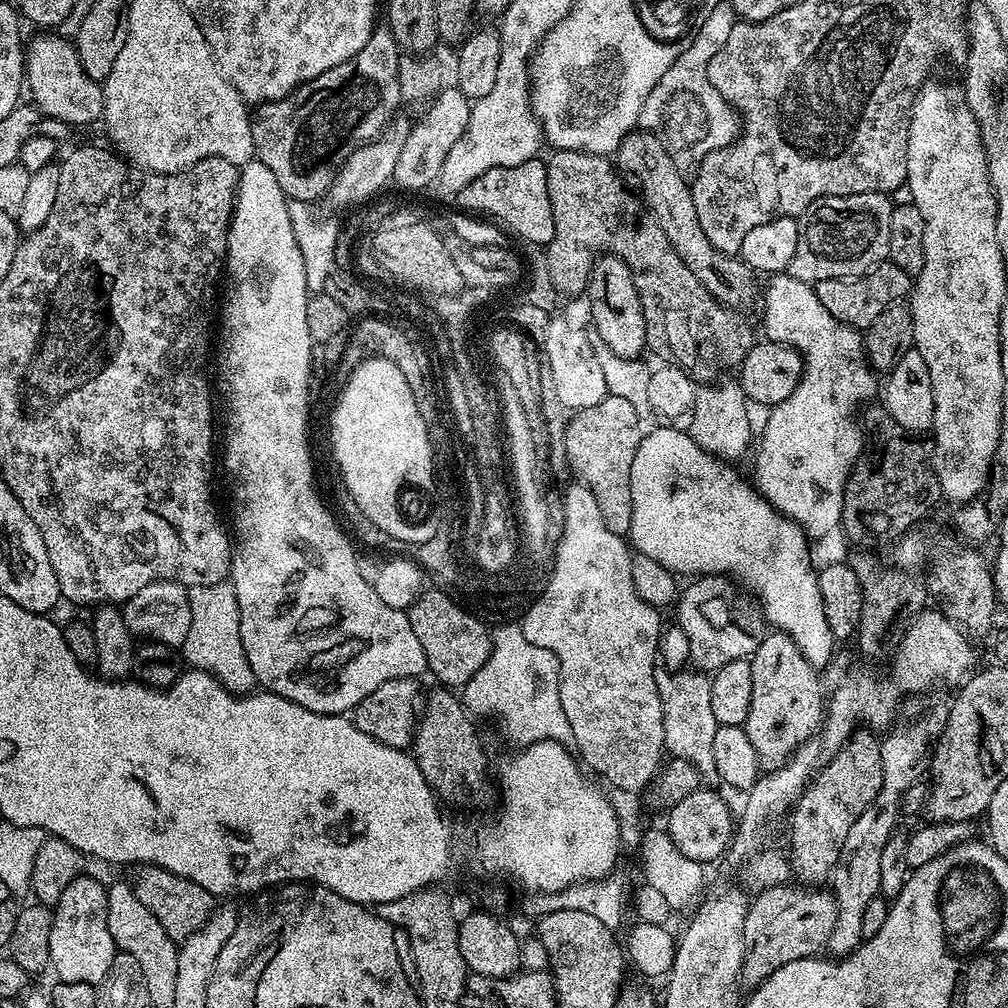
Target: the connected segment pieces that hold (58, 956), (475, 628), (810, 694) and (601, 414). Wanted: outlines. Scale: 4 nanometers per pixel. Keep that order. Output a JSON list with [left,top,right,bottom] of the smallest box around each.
[[50,874,118,984],[407,586,492,690],[742,630,826,773],[564,396,642,537]]

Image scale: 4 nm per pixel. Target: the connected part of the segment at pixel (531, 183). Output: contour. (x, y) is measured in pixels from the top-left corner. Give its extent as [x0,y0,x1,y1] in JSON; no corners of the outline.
[454,158,554,246]

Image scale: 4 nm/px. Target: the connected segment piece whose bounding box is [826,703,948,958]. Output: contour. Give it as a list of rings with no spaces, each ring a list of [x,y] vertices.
[[[942,703],[933,706],[929,712],[921,714],[917,720],[909,724],[893,727],[888,737],[880,740],[882,754],[882,786],[874,798],[858,814],[858,822],[850,826],[846,834],[846,842],[842,842],[842,854],[838,854],[838,862],[834,862],[830,877],[830,891],[836,903],[834,926],[826,941],[826,948],[833,957],[843,958],[852,955],[862,943],[862,914],[866,914],[866,906],[877,899],[880,888],[880,859],[886,842],[892,835],[896,824],[896,816],[901,815],[900,796],[917,787],[920,775],[925,775],[926,761],[944,728],[944,720],[948,716],[947,707]]]

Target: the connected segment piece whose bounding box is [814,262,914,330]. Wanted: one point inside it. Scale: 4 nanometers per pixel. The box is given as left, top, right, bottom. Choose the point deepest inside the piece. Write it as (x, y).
(856, 301)

